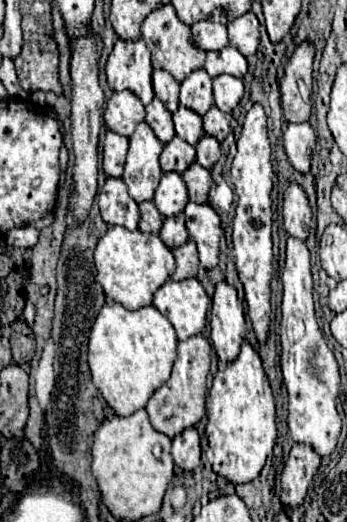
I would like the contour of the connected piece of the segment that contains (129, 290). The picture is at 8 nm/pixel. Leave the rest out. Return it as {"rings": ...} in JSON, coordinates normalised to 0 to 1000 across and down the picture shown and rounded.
{"rings":[[[314,435],[274,473],[280,538],[297,546],[308,573],[349,580],[360,592],[406,592],[441,577],[441,561],[499,527],[504,496],[493,477],[452,446],[372,443],[360,435]]]}

